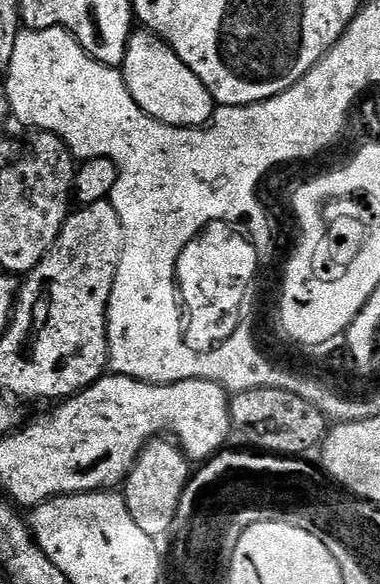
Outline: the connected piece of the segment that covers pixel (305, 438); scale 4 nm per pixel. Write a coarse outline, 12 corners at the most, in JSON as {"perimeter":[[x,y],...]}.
{"perimeter":[[283,389],[230,397],[231,427],[264,453],[322,445],[329,422]]}

